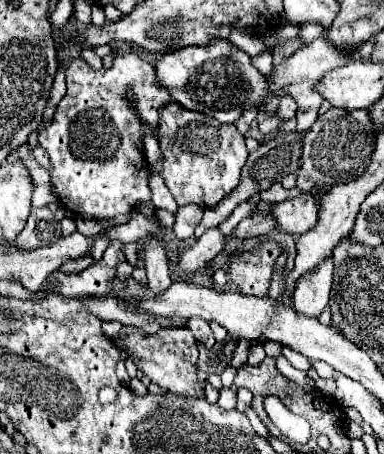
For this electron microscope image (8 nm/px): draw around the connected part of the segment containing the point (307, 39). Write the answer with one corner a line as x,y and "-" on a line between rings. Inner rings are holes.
308,23
308,25
300,27
300,39
302,39
302,43
312,43
314,39
322,37
322,33
324,33
324,27
320,27
318,23

